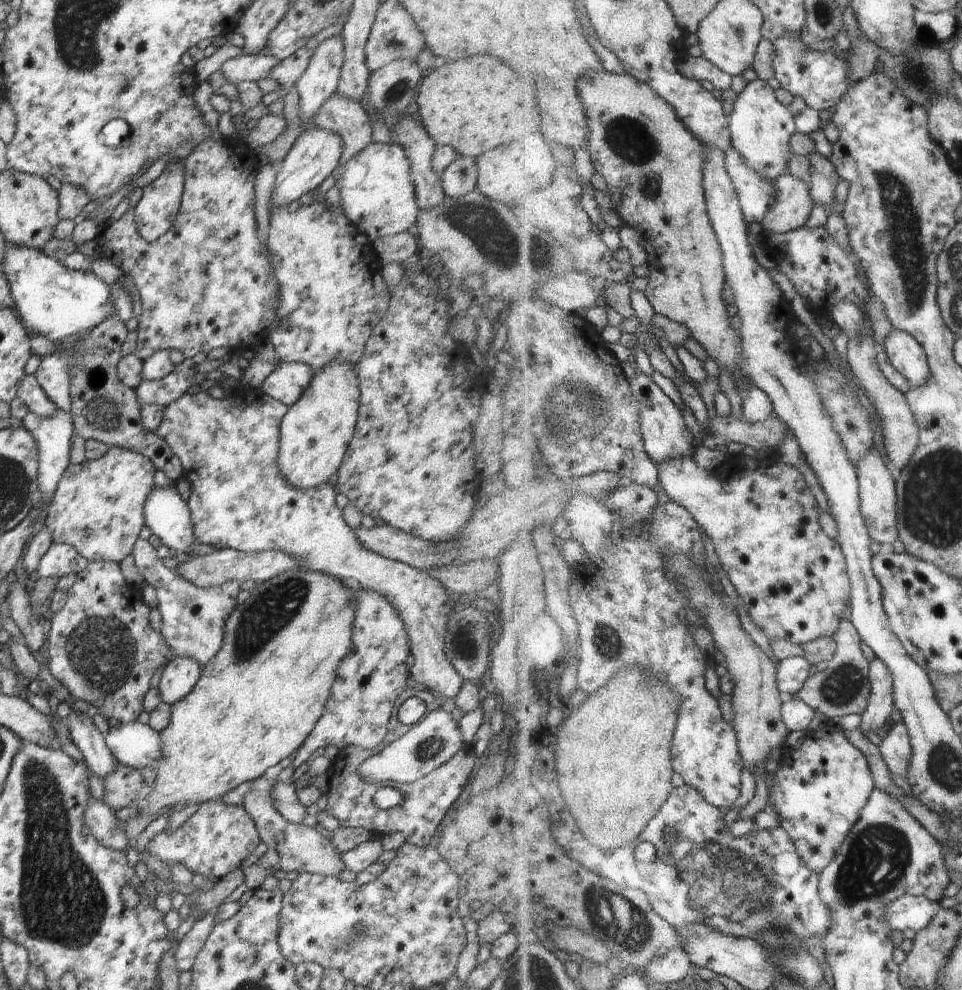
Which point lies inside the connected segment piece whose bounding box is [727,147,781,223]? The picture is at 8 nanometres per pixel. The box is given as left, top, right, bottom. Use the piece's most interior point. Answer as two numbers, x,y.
758,194

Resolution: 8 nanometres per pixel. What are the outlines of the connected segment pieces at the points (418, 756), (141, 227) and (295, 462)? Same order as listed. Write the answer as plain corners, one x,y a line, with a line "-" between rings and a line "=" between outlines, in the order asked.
440,708
427,712
397,741
391,742
379,753
361,762
356,771
369,783
378,784
388,782
388,780
390,782
396,780
397,783
411,783
448,762
465,746
466,743
456,721
452,719
451,713
=
167,162
163,173
143,188
134,212
136,229
146,242
158,240
175,221
181,205
184,173
180,166
=
336,357
315,370
313,380
280,423
277,463
289,485
318,487
337,472
355,431
360,395
356,364

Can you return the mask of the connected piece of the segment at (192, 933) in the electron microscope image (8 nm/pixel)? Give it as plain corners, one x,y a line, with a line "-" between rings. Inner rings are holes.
217,908
208,911
200,920
197,920
190,931
179,942
174,954
180,972
190,970
198,956
199,950
204,946
206,939
214,928

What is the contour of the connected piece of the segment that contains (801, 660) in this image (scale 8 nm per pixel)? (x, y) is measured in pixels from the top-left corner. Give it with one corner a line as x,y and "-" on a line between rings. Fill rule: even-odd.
806,656
787,658
781,661
778,667
781,691
792,695
799,694
812,674
812,663

